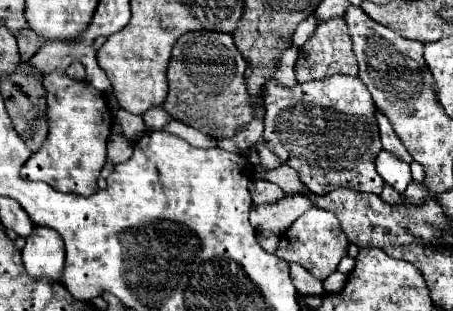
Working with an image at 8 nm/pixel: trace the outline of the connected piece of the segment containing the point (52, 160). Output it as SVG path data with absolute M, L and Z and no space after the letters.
M57 81L57 89L47 89L47 111L49 135L43 147L23 165L21 177L27 181L45 181L61 193L95 193L101 167L107 159L107 137L113 125L105 95L87 81Z

